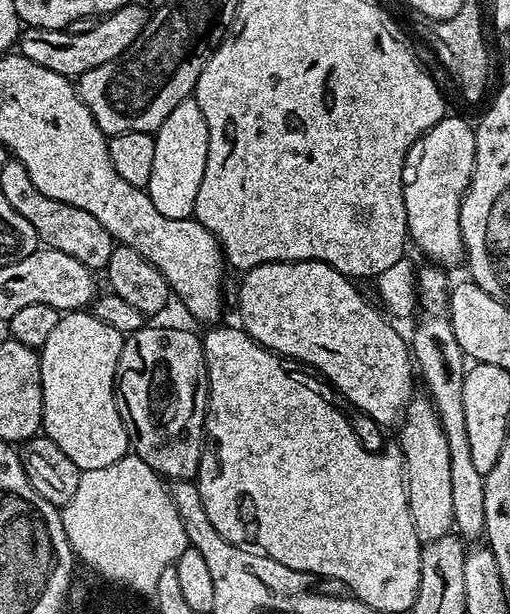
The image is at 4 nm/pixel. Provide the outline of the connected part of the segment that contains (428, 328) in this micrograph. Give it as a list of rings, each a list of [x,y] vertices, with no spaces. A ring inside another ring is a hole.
[[[431,262],[425,263],[425,268],[422,267],[417,271],[416,274],[416,291],[418,293],[418,317],[420,316],[420,321],[416,324],[416,329],[413,330],[412,336],[410,335],[410,351],[412,354],[412,359],[414,361],[415,367],[418,369],[418,376],[424,379],[423,391],[426,393],[429,400],[432,401],[434,410],[438,414],[438,418],[442,422],[442,434],[446,434],[446,446],[450,446],[450,491],[452,492],[452,499],[454,505],[454,528],[457,533],[465,541],[476,542],[485,535],[484,527],[486,526],[486,486],[484,485],[485,473],[480,472],[474,467],[474,461],[472,461],[470,455],[470,442],[468,442],[468,437],[466,435],[466,413],[464,407],[462,406],[462,382],[464,381],[464,373],[466,371],[466,357],[462,346],[458,346],[458,338],[454,338],[454,330],[452,329],[452,323],[448,317],[448,298],[450,295],[450,283],[448,284],[448,276],[443,267],[438,264]]]

